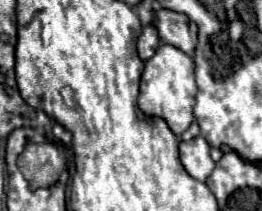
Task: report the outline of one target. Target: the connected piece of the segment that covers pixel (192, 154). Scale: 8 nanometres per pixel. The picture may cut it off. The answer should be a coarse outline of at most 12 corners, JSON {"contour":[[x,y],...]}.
{"contour":[[203,136],[181,142],[187,174],[205,182],[215,168]]}

